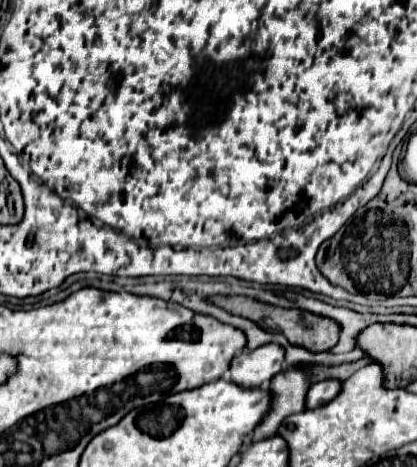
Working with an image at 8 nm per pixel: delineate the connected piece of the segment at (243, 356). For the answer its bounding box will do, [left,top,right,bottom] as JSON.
[230,343,284,387]

